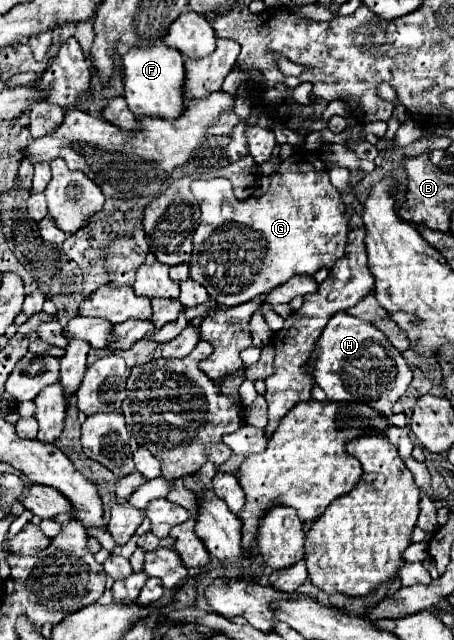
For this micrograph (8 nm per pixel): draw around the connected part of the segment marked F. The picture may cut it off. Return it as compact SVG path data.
M168 45L130 49L122 57L122 65L124 65L124 81L126 81L124 97L132 113L136 113L138 117L148 115L148 117L160 117L166 121L176 121L186 111L186 103L184 103L186 69L184 69L184 59L180 51Z

